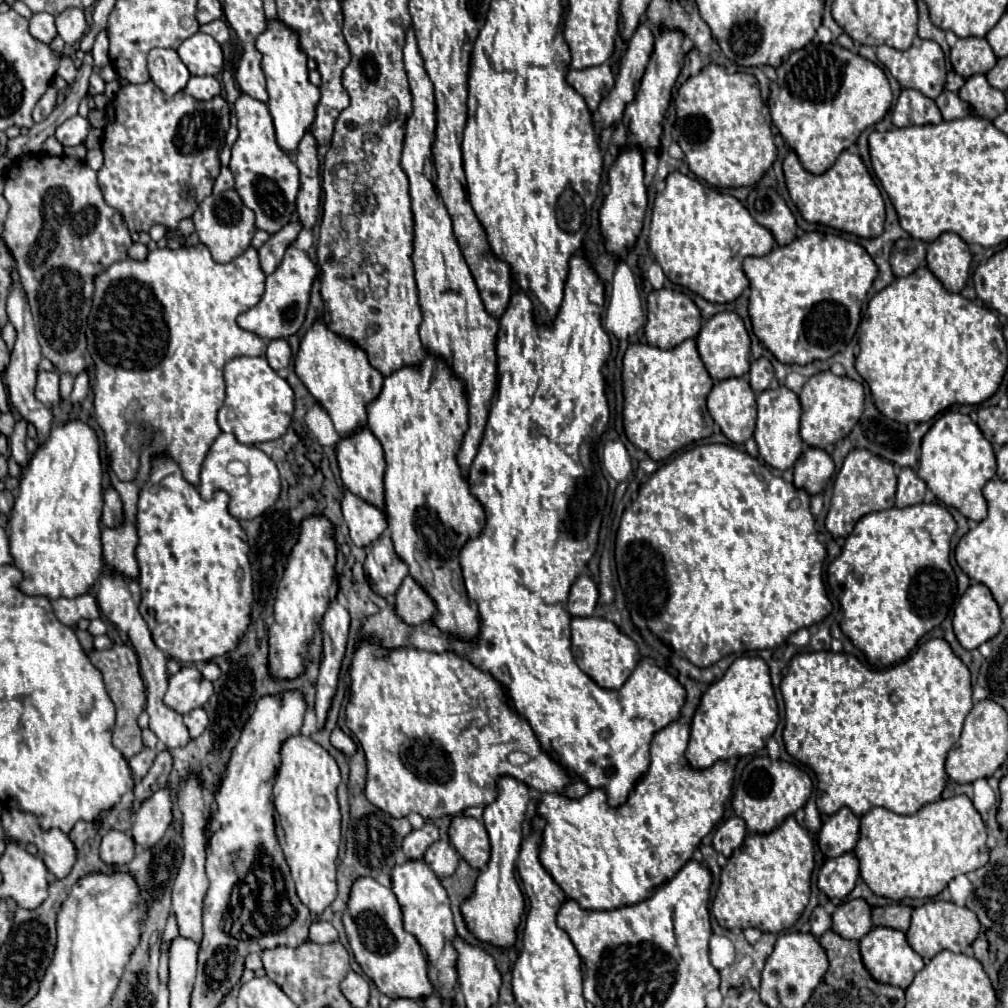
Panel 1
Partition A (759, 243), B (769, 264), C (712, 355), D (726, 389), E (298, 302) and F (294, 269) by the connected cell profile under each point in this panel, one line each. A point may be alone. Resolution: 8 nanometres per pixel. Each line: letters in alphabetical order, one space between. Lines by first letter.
A
B
C
D
E F

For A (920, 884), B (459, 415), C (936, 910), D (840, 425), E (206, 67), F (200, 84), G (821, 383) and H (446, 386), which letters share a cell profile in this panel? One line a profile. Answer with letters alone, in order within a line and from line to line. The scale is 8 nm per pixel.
A
B H
C
D G
E
F

